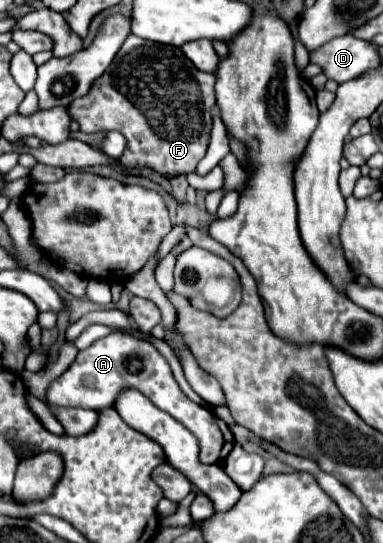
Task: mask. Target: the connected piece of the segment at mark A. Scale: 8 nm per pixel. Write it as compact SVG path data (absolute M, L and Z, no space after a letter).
M112 332L96 340L90 348L80 350L70 368L50 382L46 390L46 400L52 408L104 410L114 406L120 392L126 388L142 392L156 408L172 414L172 418L184 424L198 440L202 464L220 464L234 448L234 436L230 434L226 422L216 418L208 408L192 402L186 394L182 394L178 382L172 376L170 364L150 342L138 340L126 332Z

